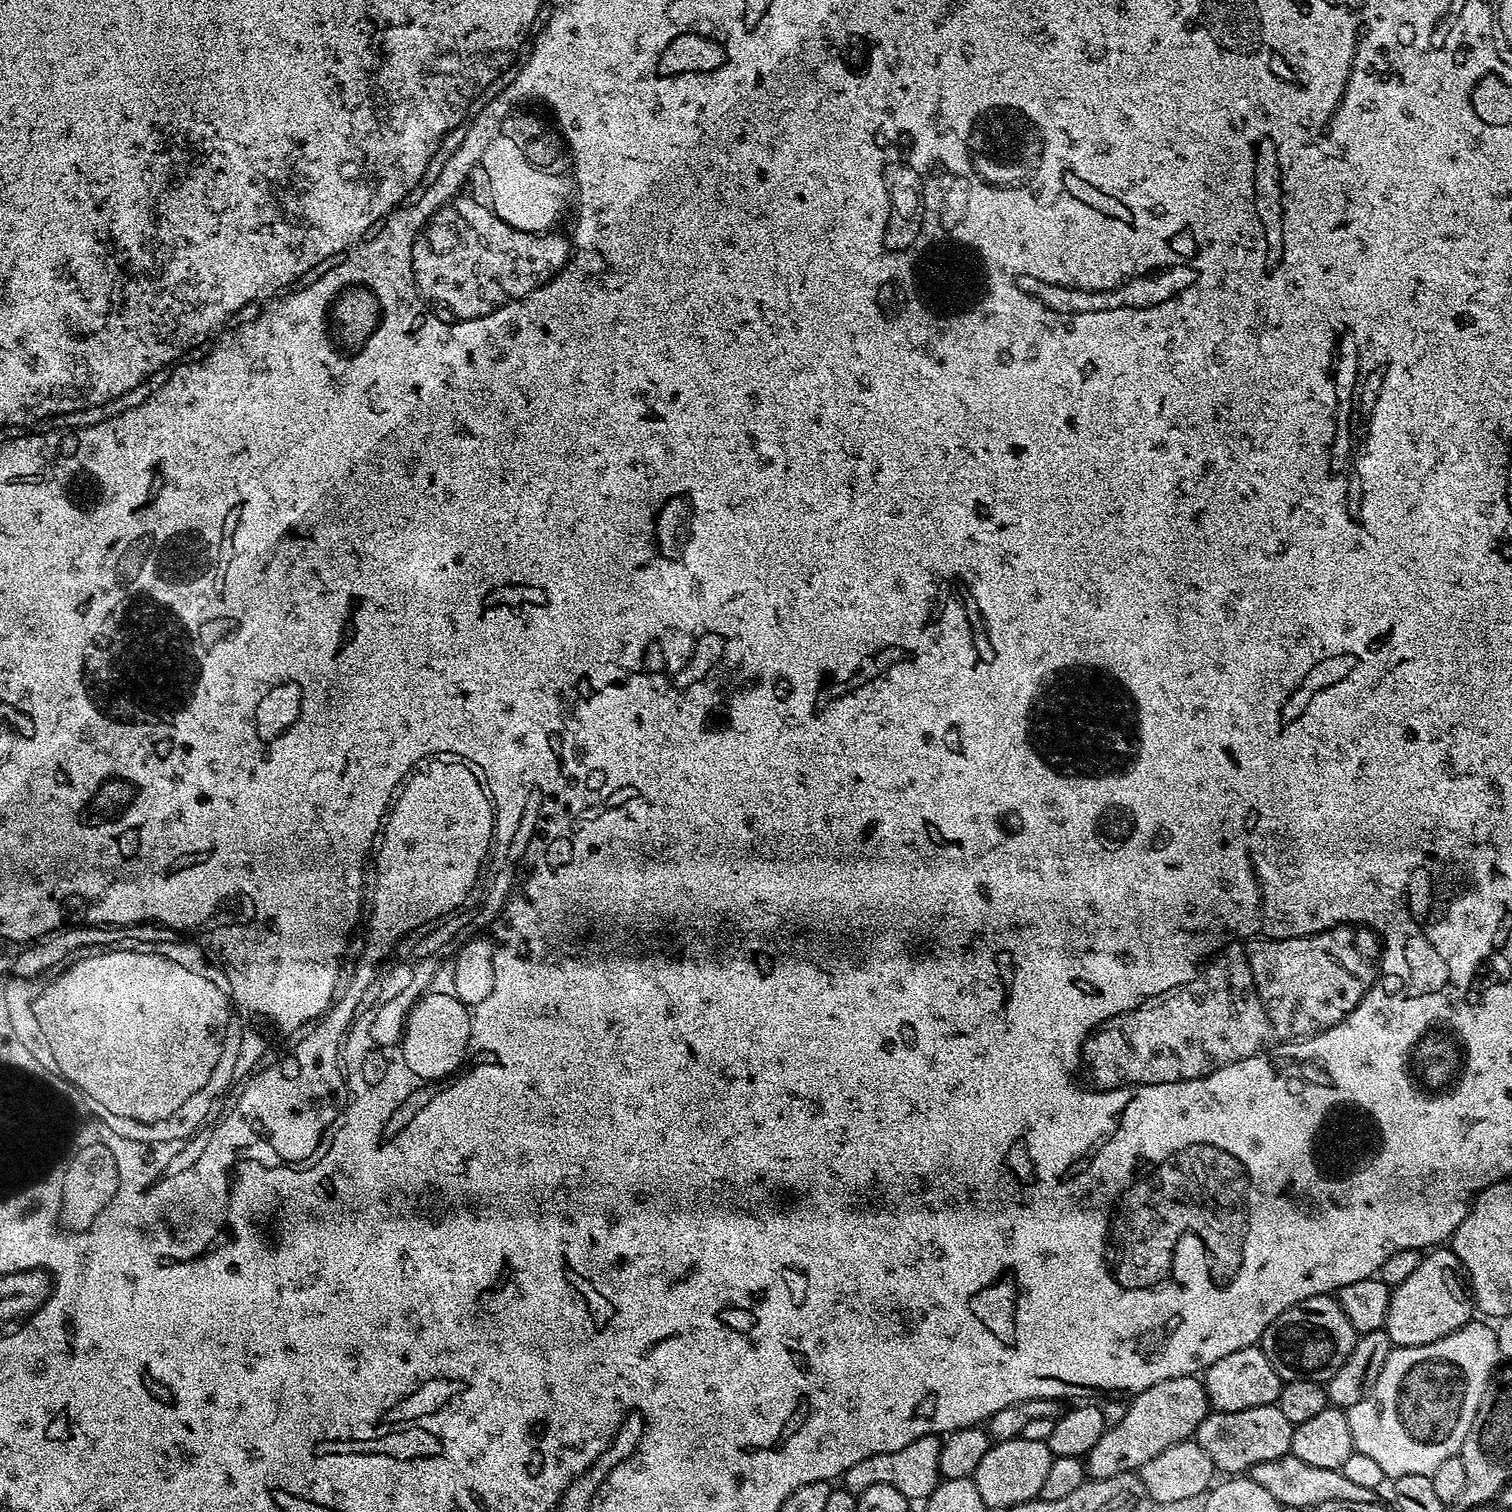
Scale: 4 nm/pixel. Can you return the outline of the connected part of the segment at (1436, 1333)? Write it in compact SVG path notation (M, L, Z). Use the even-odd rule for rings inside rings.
M1437 1246L1421 1259L1418 1270L1406 1278L1406 1282L1391 1289L1392 1297L1386 1314L1383 1331L1388 1333L1398 1348L1426 1346L1454 1334L1463 1324L1473 1319L1474 1301L1466 1283L1466 1273L1460 1259L1451 1247Z

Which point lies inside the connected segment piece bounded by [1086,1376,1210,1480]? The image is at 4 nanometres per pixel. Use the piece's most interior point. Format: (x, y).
(1169, 1412)

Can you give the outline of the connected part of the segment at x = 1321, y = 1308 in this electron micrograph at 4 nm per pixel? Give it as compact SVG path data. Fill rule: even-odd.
M1307 1296L1266 1326L1258 1347L1270 1358L1270 1366L1274 1366L1281 1381L1313 1380L1324 1384L1334 1378L1338 1366L1350 1358L1350 1350L1354 1350L1357 1339L1358 1333L1350 1326L1350 1318L1342 1314L1342 1306L1335 1298Z

